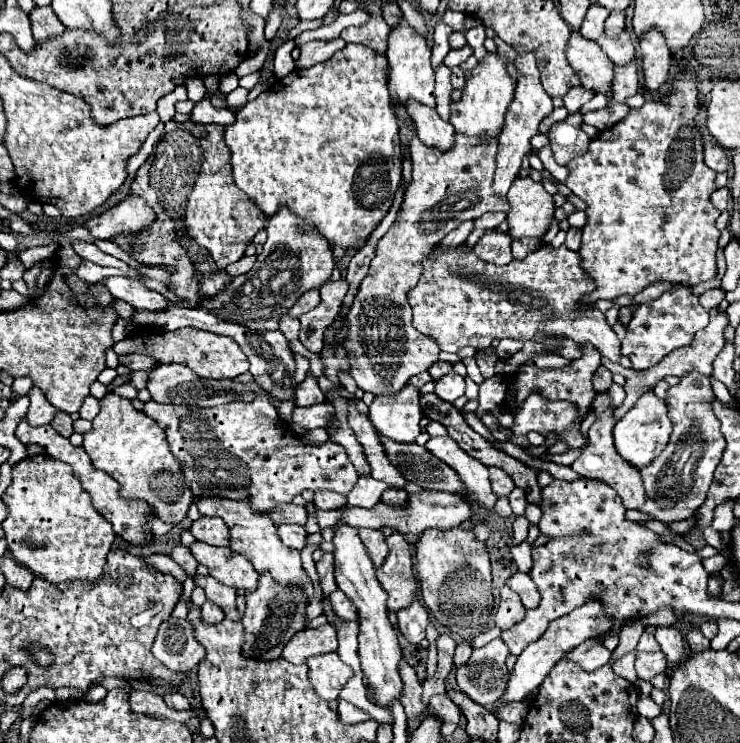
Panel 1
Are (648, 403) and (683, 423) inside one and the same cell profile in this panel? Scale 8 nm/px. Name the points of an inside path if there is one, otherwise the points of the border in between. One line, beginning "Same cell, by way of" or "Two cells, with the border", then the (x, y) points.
Two cells, with the border (639, 471), (650, 464), (654, 458), (657, 458), (668, 445), (673, 426), (668, 416), (668, 407), (665, 400)

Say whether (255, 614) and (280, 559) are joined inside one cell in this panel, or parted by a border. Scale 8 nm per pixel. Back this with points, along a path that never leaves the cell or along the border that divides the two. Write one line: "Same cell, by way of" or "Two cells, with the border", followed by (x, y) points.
Two cells, with the border (259, 573), (269, 572), (280, 584), (296, 585), (297, 587), (303, 588), (307, 592), (307, 599), (310, 600)

